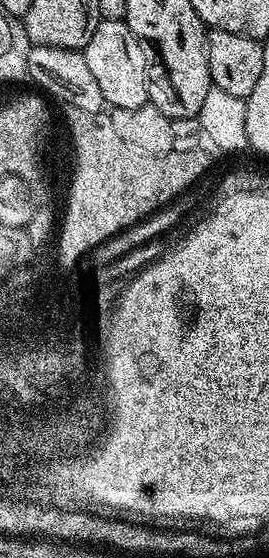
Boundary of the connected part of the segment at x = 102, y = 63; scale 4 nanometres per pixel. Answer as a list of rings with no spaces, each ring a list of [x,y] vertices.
[[[103,18],[97,28],[93,28],[93,36],[89,36],[89,44],[81,53],[85,56],[85,64],[89,64],[91,75],[101,87],[101,96],[108,107],[141,108],[148,105],[145,52],[141,52],[137,36],[129,32],[122,18]]]

